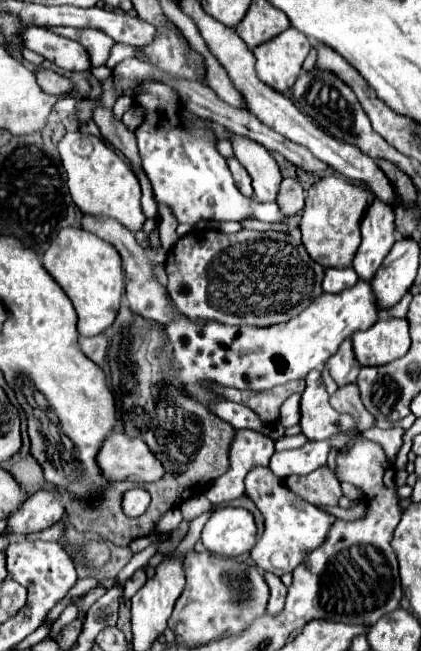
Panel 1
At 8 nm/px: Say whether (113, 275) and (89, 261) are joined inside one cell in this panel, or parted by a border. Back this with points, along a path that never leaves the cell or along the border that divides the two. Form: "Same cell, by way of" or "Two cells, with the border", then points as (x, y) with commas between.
Same cell, by way of (100, 272)

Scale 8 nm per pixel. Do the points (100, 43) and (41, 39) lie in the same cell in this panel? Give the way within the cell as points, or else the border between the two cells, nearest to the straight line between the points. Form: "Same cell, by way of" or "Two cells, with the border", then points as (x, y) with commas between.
Two cells, with the border (48, 28), (59, 36), (79, 42), (88, 52), (92, 66)

